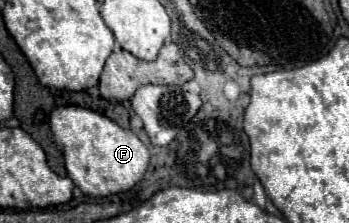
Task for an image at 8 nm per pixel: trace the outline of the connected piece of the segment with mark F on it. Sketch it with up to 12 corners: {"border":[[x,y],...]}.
{"border":[[81,106],[49,115],[67,176],[87,196],[131,190],[149,137]]}

